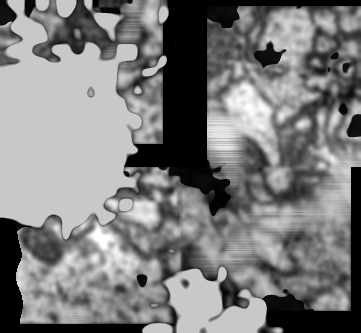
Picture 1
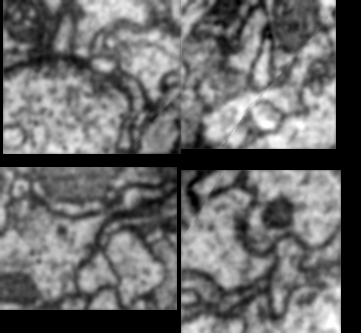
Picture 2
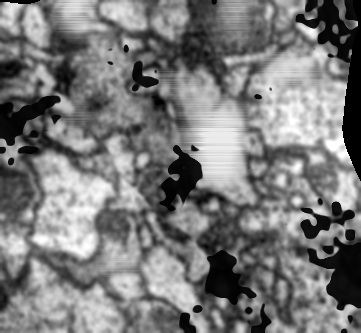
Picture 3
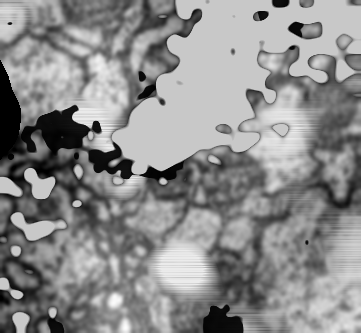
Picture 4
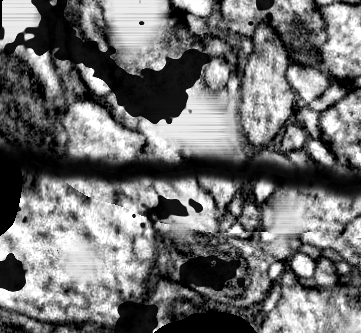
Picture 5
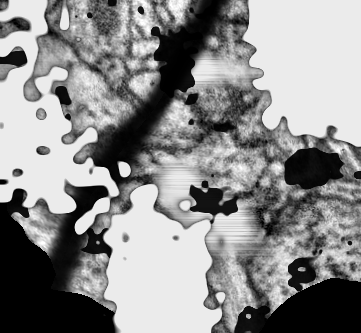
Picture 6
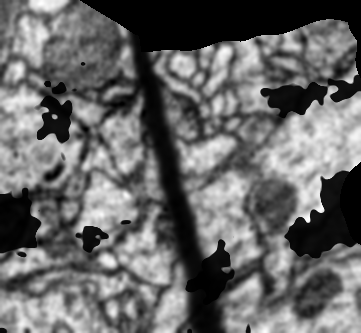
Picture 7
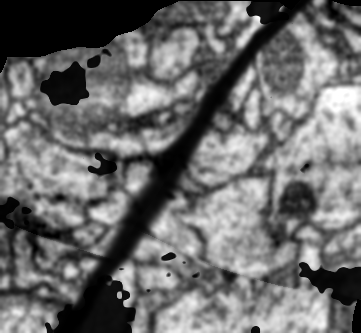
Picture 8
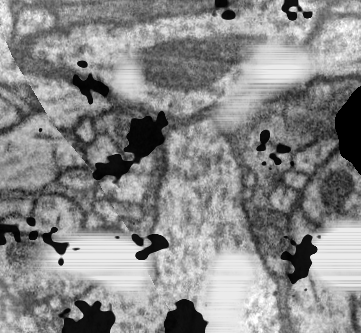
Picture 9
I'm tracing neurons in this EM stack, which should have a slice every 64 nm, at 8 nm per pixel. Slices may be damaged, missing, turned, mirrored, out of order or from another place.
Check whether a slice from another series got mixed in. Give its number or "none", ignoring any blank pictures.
9

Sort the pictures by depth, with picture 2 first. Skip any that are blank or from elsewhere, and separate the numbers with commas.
2, 8, 6, 7, 3, 1, 4, 5

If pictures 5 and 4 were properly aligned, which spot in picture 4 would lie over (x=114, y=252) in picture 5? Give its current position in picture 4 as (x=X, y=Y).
(x=298, y=273)

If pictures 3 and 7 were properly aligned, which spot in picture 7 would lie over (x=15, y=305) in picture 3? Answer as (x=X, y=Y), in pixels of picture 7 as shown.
(x=288, y=307)

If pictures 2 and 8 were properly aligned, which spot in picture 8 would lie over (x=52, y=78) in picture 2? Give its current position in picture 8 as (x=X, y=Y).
(x=11, y=313)

